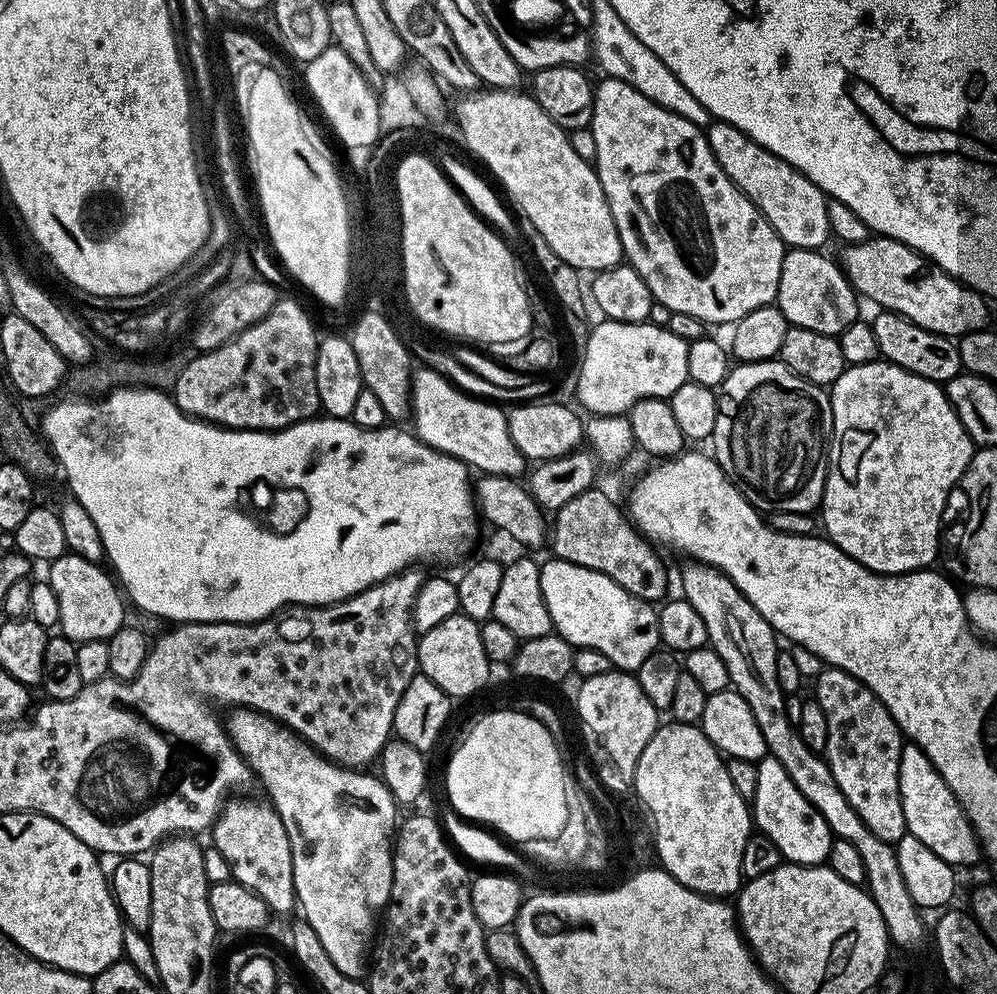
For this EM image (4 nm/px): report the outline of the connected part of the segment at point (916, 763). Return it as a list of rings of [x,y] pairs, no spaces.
[[[911,742],[905,743],[898,762],[898,790],[902,798],[902,814],[906,814],[907,835],[930,846],[938,858],[953,866],[972,864],[981,859],[980,842],[958,798],[954,798],[950,786],[946,786],[930,758],[926,758],[919,746]]]

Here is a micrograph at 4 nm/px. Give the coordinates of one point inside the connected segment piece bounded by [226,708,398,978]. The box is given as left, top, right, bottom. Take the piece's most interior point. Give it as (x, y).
(341, 823)

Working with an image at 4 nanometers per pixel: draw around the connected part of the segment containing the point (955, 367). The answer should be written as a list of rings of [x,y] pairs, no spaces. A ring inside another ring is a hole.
[[[887,310],[882,311],[871,326],[874,330],[874,339],[878,342],[880,355],[887,363],[902,370],[910,370],[910,374],[918,374],[941,386],[953,380],[955,376],[961,375],[960,346],[953,337],[934,334],[910,322],[910,318]]]

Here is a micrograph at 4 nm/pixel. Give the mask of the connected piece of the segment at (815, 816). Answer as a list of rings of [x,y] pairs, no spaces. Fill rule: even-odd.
[[[765,755],[756,764],[758,770],[758,786],[754,790],[754,798],[750,802],[750,811],[759,835],[770,838],[774,846],[778,846],[781,857],[793,864],[820,866],[827,861],[833,835],[828,829],[826,818],[814,805],[794,786],[790,774],[774,757]]]

